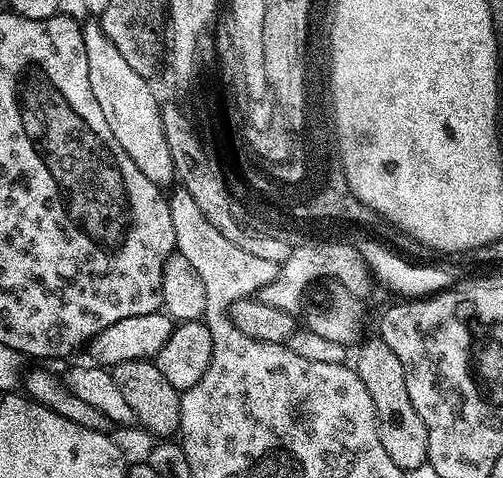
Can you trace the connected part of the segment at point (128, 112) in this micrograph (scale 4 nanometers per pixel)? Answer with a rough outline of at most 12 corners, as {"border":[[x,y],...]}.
{"border":[[95,20],[83,22],[93,100],[154,186],[175,178],[161,102]]}

